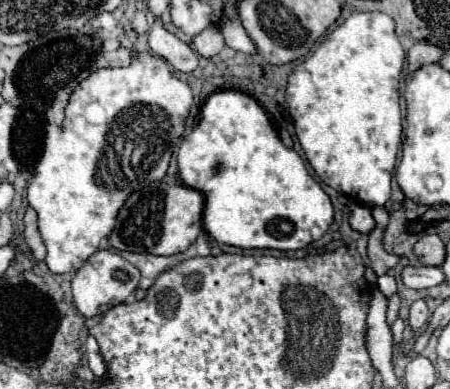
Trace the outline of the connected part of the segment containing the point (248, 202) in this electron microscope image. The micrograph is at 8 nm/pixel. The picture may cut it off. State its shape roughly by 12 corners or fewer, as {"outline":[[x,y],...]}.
{"outline":[[249,95],[179,147],[223,245],[297,251],[333,205]]}

